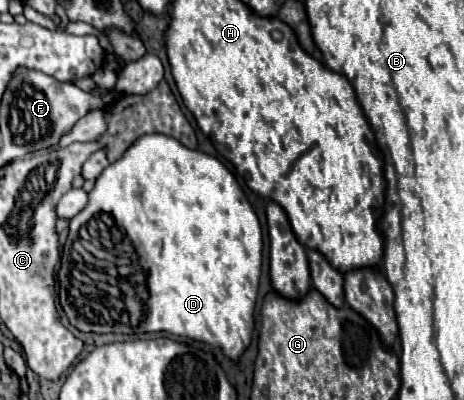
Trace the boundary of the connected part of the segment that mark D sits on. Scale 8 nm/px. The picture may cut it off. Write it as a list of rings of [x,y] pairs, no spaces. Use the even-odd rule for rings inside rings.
[[[146,134],[138,138],[126,152],[124,156],[110,164],[100,178],[96,180],[94,190],[90,192],[88,206],[76,214],[70,222],[70,234],[62,250],[62,268],[58,272],[60,280],[60,304],[70,320],[72,326],[76,326],[82,332],[96,332],[96,334],[106,334],[106,332],[116,332],[116,334],[150,334],[150,332],[170,332],[174,336],[184,336],[192,338],[198,342],[212,344],[220,348],[230,360],[238,360],[244,350],[252,342],[252,332],[254,332],[254,306],[256,306],[256,296],[258,296],[258,280],[260,280],[260,260],[262,260],[262,230],[258,216],[254,214],[250,202],[244,198],[244,192],[232,172],[216,158],[198,152],[198,150],[188,150],[182,146],[178,140],[164,136],[164,134]],[[118,282],[124,282],[124,294],[114,290],[112,286]]]

